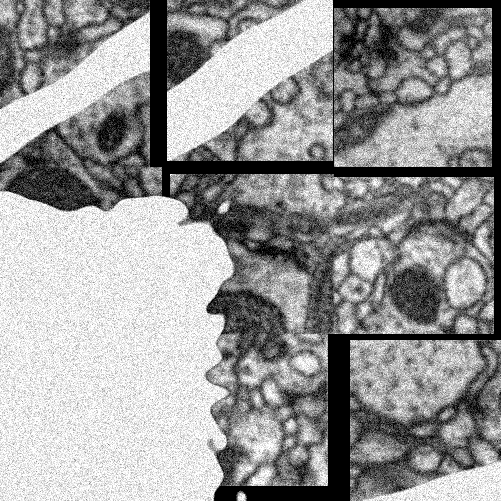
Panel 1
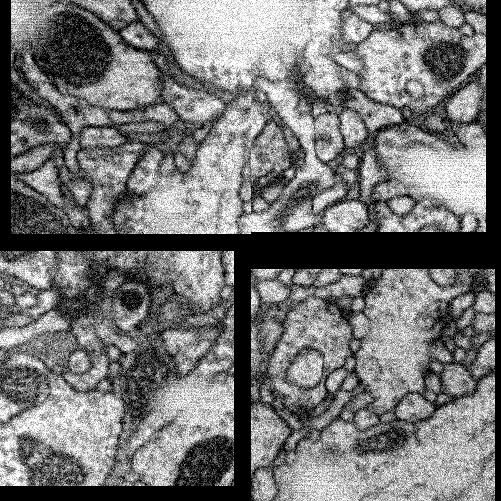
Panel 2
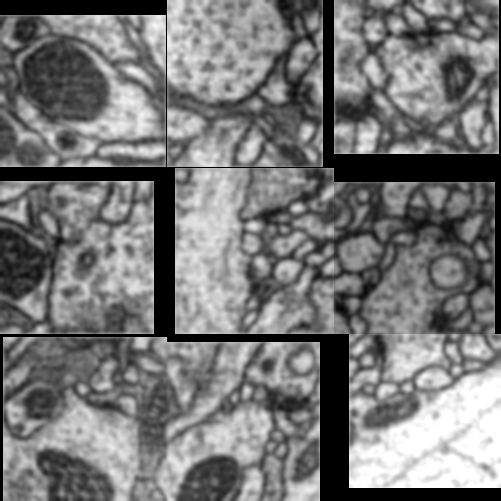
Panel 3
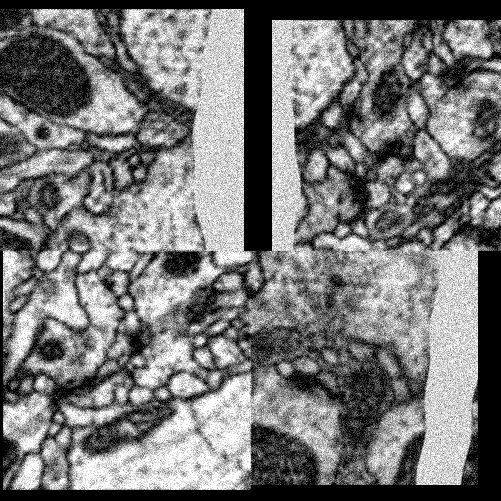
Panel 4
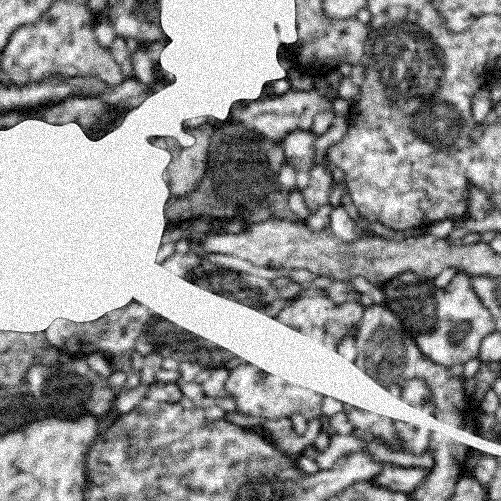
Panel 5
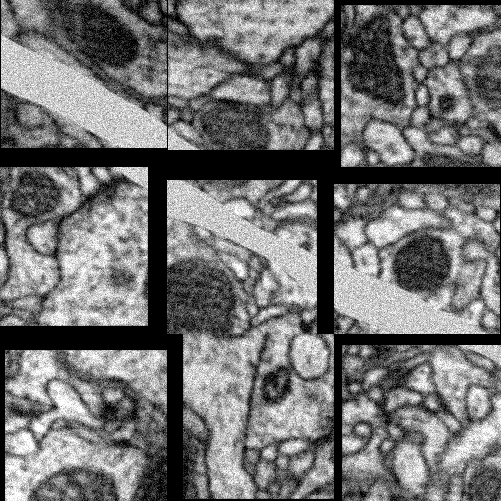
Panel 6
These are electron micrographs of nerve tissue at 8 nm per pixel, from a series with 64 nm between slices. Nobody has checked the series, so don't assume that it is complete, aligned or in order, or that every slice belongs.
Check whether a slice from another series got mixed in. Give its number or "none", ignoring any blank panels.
5

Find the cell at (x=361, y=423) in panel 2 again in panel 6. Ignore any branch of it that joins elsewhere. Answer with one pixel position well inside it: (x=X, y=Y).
(x=349, y=444)

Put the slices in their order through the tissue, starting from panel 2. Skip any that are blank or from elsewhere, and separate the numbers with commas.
2, 3, 4, 1, 6

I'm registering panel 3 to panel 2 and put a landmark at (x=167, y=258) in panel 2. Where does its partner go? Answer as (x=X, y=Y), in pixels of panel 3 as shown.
(x=192, y=274)

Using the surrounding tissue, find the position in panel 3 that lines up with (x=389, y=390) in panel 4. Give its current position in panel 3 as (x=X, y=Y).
(x=170, y=418)

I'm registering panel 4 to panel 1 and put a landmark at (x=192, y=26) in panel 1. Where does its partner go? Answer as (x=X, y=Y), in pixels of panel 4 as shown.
(x=17, y=232)

